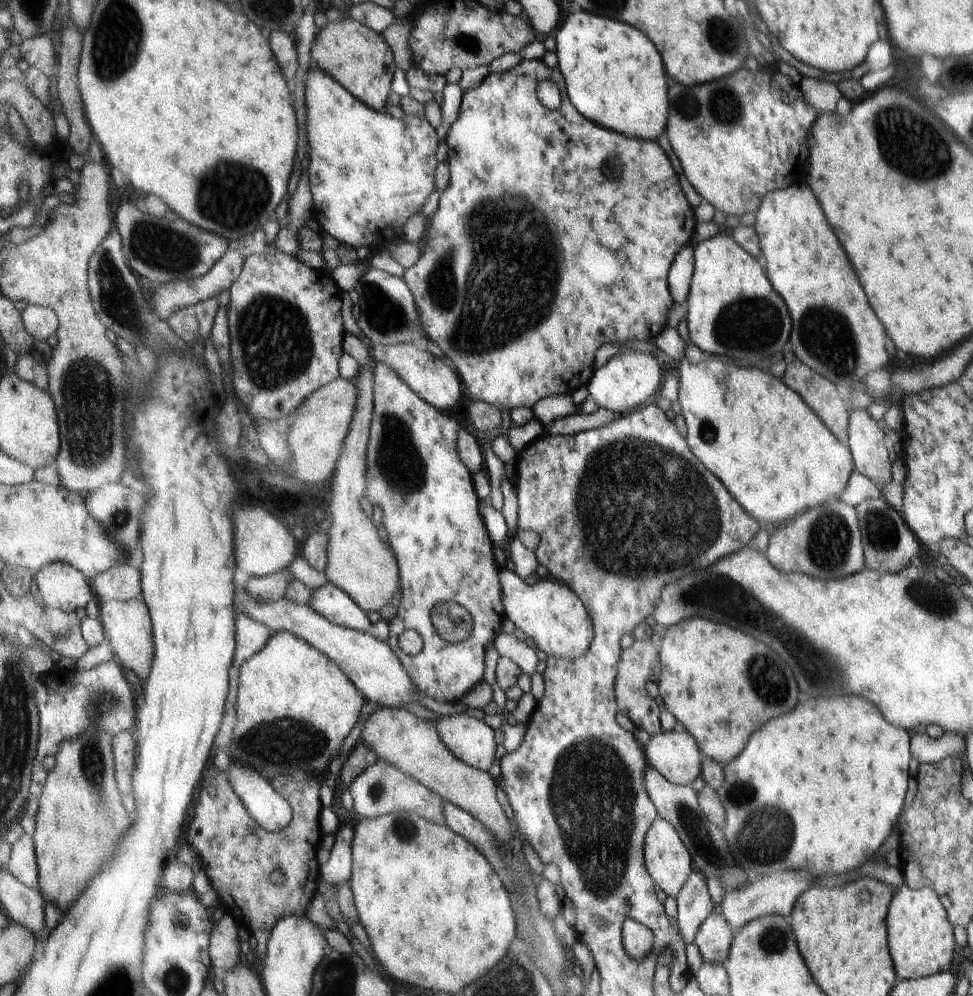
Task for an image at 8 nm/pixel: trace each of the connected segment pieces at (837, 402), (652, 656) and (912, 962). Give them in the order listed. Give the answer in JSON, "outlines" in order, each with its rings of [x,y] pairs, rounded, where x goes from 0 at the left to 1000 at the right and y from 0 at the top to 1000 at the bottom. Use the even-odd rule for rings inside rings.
{"outlines":[[[[810,365],[806,376],[806,386],[820,394],[824,402],[835,411],[835,414],[843,420],[853,431],[853,434],[865,445],[872,444],[873,414],[859,392],[849,379],[828,369],[826,365]]],[[[673,641],[664,644],[654,643],[647,651],[640,653],[637,675],[634,681],[634,702],[638,715],[646,719],[654,729],[664,733],[670,740],[678,738],[678,735],[682,733],[680,731],[678,707],[666,695],[666,685],[670,683],[674,667],[678,667],[680,671],[679,652],[676,643]]],[[[927,889],[919,893],[911,921],[913,952],[925,984],[945,983],[976,974],[984,950],[978,929],[964,899],[955,892],[939,894]]]]}

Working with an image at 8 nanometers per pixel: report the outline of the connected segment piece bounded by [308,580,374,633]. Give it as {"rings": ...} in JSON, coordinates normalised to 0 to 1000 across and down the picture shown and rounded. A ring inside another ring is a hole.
{"rings":[[[339,582],[322,592],[322,602],[317,606],[322,607],[328,615],[345,627],[375,636],[384,632],[384,626],[376,611],[372,610],[359,594]]]}

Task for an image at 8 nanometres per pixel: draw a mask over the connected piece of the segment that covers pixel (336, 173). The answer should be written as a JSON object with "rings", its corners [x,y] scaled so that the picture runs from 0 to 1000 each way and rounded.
{"rings":[[[324,66],[316,78],[316,102],[319,104],[319,143],[321,143],[321,165],[319,165],[319,187],[324,197],[325,221],[330,225],[333,233],[337,233],[350,244],[358,244],[366,249],[376,247],[382,252],[391,252],[401,245],[404,245],[413,238],[413,229],[421,223],[423,217],[432,215],[438,207],[438,203],[442,201],[444,193],[449,191],[449,169],[450,151],[454,147],[455,139],[452,137],[451,131],[441,121],[441,118],[435,115],[423,115],[413,119],[403,116],[398,111],[390,111],[376,101],[370,100],[360,89],[347,82],[338,72],[335,72],[329,66]]]}

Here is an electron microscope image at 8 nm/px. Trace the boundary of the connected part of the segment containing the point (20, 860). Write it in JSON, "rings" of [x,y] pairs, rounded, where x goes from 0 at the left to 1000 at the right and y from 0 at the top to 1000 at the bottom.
{"rings":[[[26,836],[12,849],[12,858],[5,871],[25,888],[42,894],[42,873],[36,841],[33,841],[33,838]]]}

